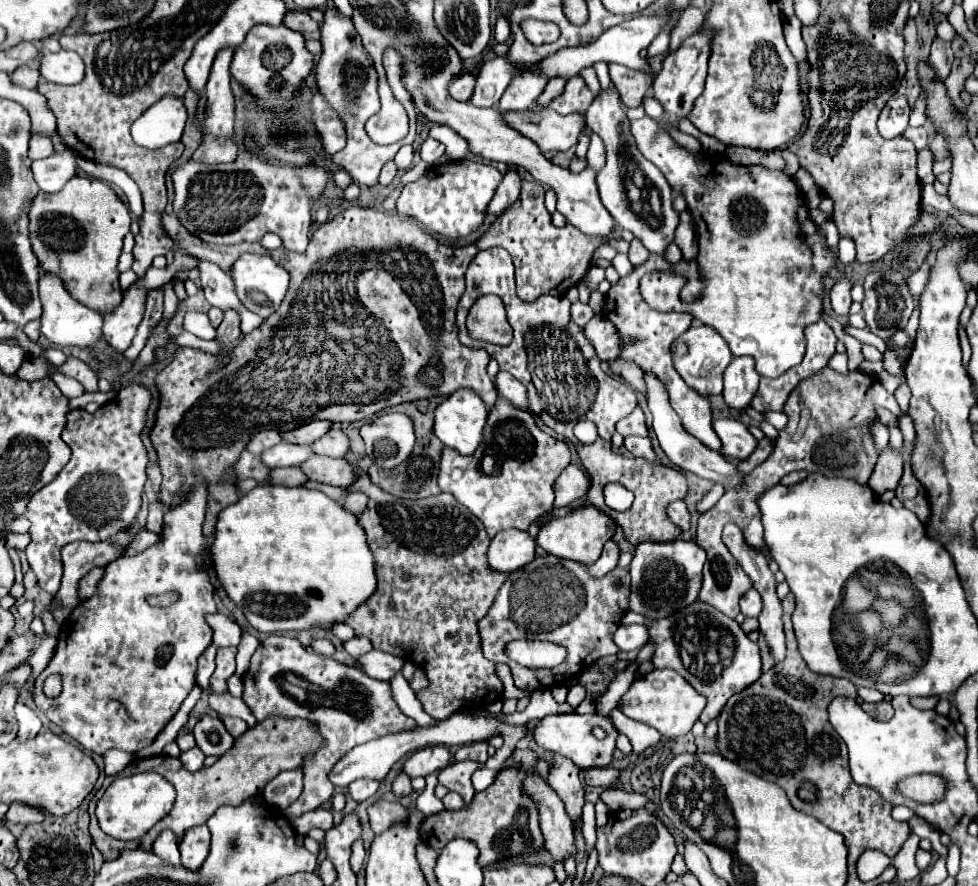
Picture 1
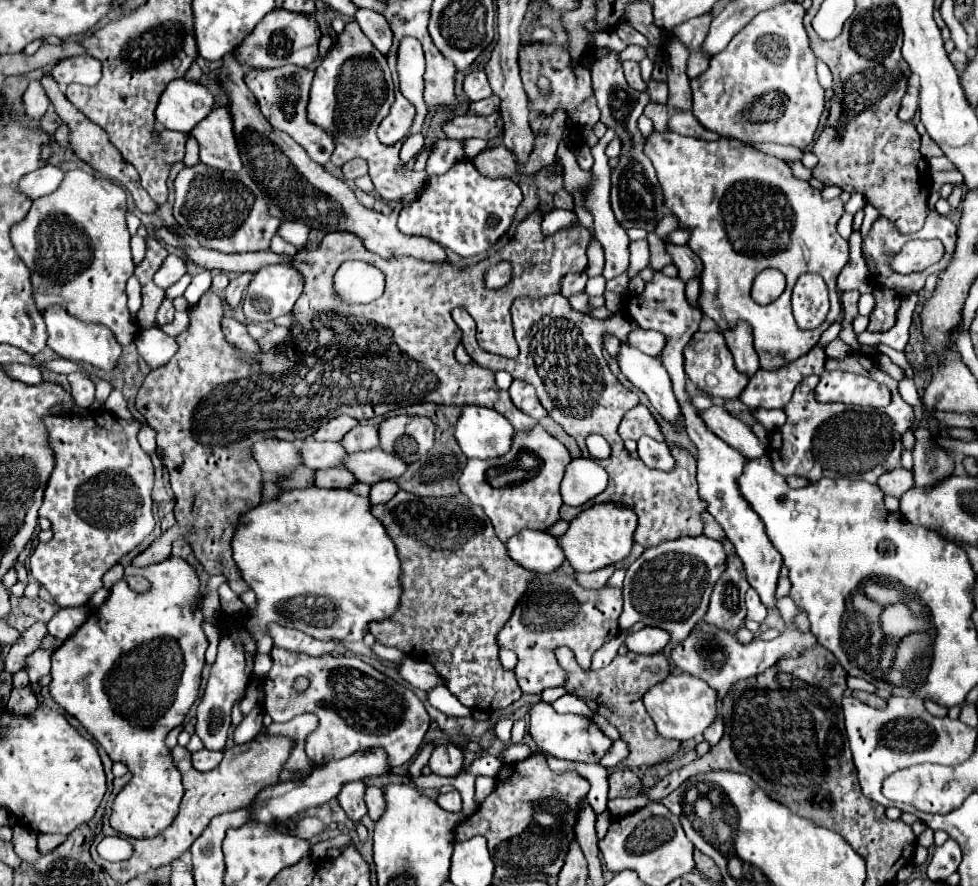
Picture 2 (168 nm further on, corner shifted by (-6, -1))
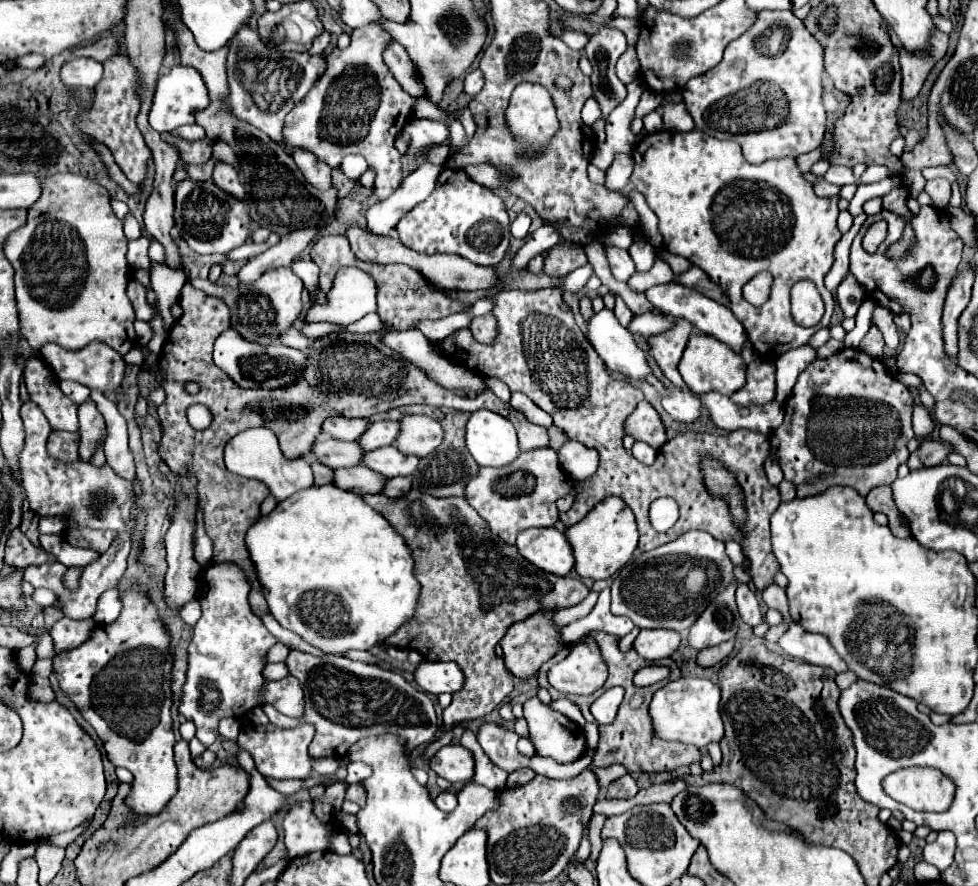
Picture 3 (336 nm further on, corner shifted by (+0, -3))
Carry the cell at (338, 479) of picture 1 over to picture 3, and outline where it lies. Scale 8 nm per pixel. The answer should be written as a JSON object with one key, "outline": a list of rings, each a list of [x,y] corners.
{"outline":[[[395,445],[391,447],[381,447],[367,451],[363,457],[363,465],[373,469],[375,473],[381,473],[383,477],[407,477],[417,469],[419,459],[415,455],[403,455],[397,451]]]}

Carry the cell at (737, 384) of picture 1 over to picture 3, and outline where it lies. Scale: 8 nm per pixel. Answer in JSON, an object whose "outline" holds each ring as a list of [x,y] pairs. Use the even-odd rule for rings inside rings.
{"outline":[[[665,283],[665,285],[657,285],[653,289],[647,289],[645,291],[647,299],[659,309],[663,311],[665,315],[671,315],[671,317],[683,317],[687,321],[691,321],[699,331],[723,341],[725,345],[729,345],[733,349],[733,353],[741,353],[743,351],[743,345],[747,341],[747,333],[741,325],[741,321],[729,311],[725,309],[725,305],[713,301],[713,299],[707,299],[705,295],[693,291],[693,289],[685,289],[677,283]],[[737,323],[739,323],[739,329],[737,329]]]}

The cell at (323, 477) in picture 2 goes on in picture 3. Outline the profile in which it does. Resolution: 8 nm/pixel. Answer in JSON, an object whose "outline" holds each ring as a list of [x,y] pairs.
{"outline":[[[355,465],[349,469],[333,471],[333,485],[337,485],[339,489],[353,491],[357,495],[381,493],[381,489],[385,485],[385,477],[367,469],[365,465]]]}

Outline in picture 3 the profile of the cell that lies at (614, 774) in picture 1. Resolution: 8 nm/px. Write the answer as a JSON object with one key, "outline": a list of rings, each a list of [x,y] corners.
{"outline":[[[627,773],[623,777],[619,777],[617,781],[613,781],[607,789],[607,799],[629,799],[637,793],[637,783],[635,779]]]}

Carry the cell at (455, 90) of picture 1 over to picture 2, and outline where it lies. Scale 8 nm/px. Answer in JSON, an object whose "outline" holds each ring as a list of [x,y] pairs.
{"outline":[[[483,69],[471,71],[471,73],[465,77],[463,89],[465,89],[465,95],[467,95],[471,101],[479,101],[479,99],[485,99],[485,97],[493,95],[493,91],[491,91],[491,87],[489,87],[489,81],[487,81],[487,75],[485,75]]]}

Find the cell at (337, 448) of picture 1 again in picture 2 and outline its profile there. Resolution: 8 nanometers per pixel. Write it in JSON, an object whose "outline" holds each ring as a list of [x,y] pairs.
{"outline":[[[357,425],[343,437],[343,447],[349,453],[369,451],[379,447],[379,425]]]}

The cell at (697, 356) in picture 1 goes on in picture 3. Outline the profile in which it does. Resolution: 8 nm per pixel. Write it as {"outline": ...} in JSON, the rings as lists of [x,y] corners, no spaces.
{"outline":[[[695,333],[689,337],[685,353],[679,363],[679,373],[695,395],[705,395],[711,391],[727,395],[727,397],[733,395],[737,389],[741,389],[745,385],[745,369],[747,369],[747,365],[741,355],[733,353],[727,345],[723,345],[721,341],[705,335],[705,333]]]}

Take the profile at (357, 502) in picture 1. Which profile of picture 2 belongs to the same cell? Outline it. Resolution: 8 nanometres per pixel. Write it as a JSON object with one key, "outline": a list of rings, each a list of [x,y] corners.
{"outline":[[[379,481],[379,483],[373,485],[369,499],[371,499],[373,505],[375,503],[387,503],[387,499],[391,499],[397,491],[399,491],[397,481]]]}

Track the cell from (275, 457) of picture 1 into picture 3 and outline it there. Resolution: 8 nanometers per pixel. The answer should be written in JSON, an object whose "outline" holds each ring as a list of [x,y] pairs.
{"outline":[[[321,432],[316,439],[317,443],[313,445],[311,453],[317,457],[319,463],[339,469],[339,467],[353,467],[361,463],[363,449],[355,441],[339,441],[333,439],[327,433]]]}

